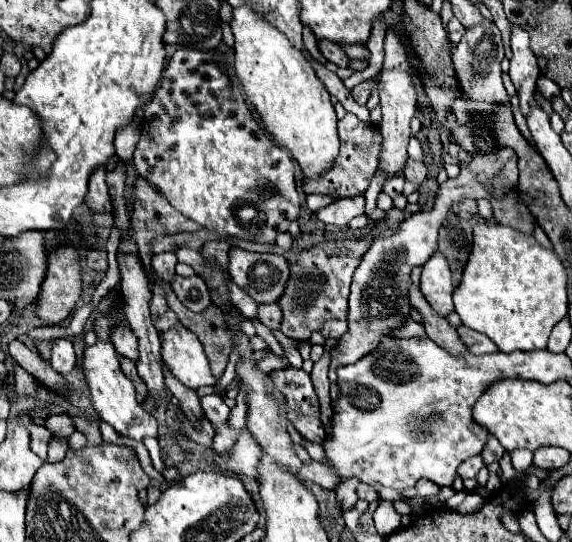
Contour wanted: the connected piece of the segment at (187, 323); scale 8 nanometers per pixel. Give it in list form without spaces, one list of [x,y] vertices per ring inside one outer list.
[[[165,286],[165,294],[167,294],[169,308],[179,316],[181,324],[197,334],[197,338],[203,344],[205,354],[209,358],[211,372],[219,380],[225,372],[225,366],[227,366],[229,354],[231,354],[229,332],[227,332],[227,326],[223,328],[223,312],[215,304],[211,304],[205,312],[201,312],[201,316],[197,316],[195,312],[189,312],[189,308],[185,308],[177,300],[177,296],[173,294],[173,290],[169,286]]]

